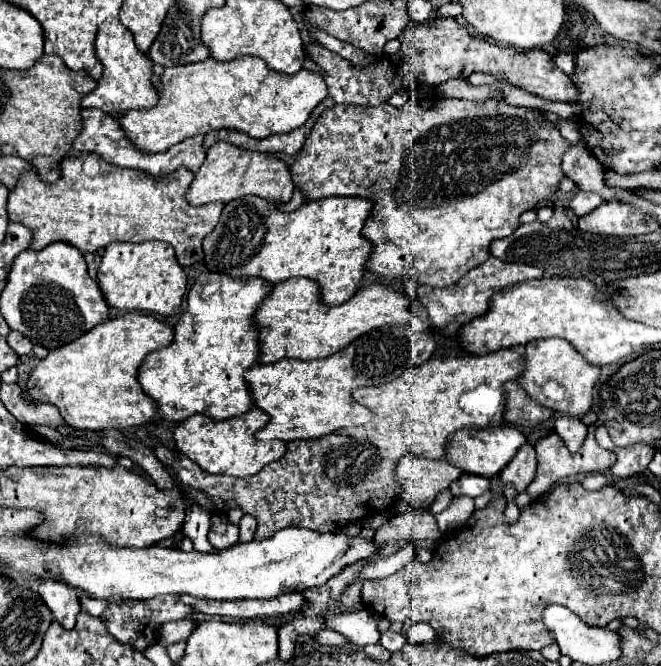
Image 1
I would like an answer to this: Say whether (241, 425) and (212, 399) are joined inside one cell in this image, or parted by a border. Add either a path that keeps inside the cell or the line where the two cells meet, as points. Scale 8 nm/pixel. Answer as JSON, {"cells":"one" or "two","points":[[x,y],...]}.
{"cells":"two","points":[[175,425],[181,424],[190,416],[195,416],[196,414],[206,415],[215,421],[230,420],[230,418],[246,414],[248,410],[254,407]]}

